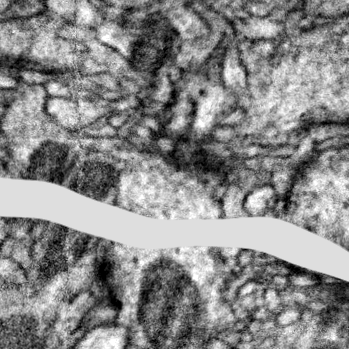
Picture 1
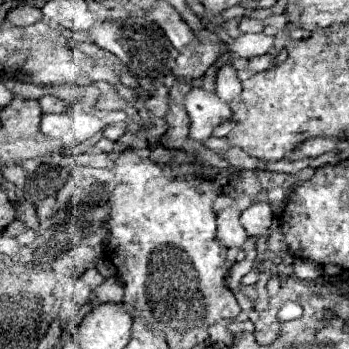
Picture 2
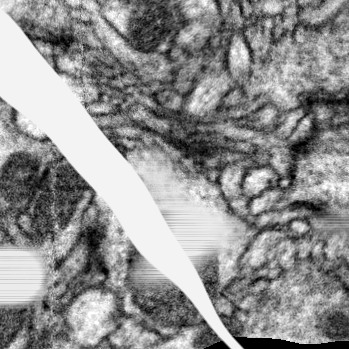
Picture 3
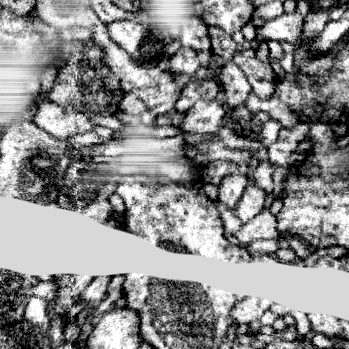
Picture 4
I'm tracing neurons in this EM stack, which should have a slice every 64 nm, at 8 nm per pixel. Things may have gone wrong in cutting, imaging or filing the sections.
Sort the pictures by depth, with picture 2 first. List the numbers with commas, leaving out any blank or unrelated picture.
2, 1, 3, 4

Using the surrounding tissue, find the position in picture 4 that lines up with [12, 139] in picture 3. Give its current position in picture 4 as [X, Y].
[37, 134]

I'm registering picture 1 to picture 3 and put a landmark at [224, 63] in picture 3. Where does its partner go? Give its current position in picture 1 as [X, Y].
[221, 87]

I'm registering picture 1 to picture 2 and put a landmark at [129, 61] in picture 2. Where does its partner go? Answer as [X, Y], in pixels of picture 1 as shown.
[131, 56]

